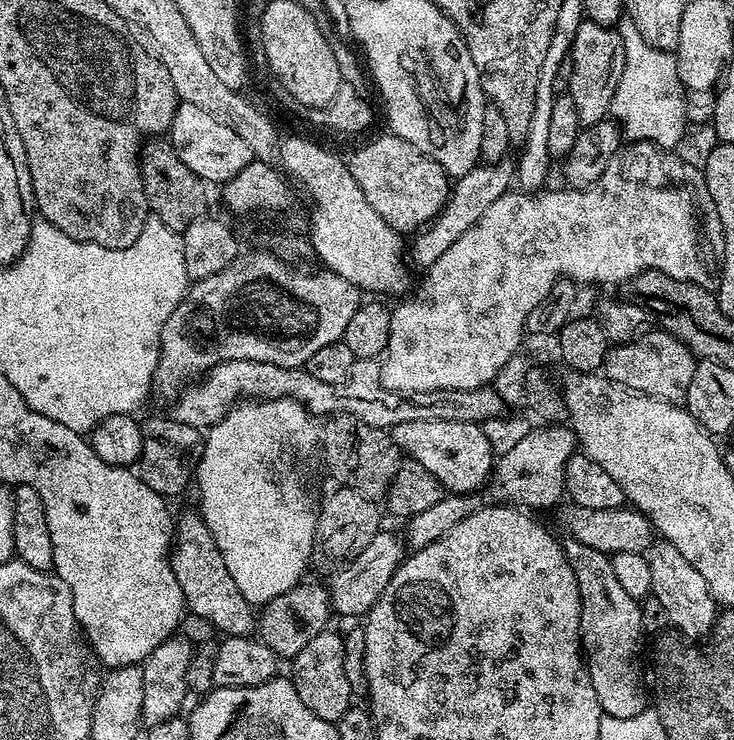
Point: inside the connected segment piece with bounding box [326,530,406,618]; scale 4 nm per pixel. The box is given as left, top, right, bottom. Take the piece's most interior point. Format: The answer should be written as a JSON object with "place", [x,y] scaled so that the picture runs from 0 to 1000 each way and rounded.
{"place":[481,796]}

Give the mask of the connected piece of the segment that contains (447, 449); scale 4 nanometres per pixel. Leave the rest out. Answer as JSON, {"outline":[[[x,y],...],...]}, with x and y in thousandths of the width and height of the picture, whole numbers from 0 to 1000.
{"outline":[[[560,568],[537,573],[531,580],[534,595],[545,605],[552,618],[567,622],[605,658],[606,666],[623,670],[636,670],[653,666],[654,658],[666,653],[673,631],[673,611],[670,616],[670,600],[665,589],[658,584],[654,573],[631,573],[623,568]]]}

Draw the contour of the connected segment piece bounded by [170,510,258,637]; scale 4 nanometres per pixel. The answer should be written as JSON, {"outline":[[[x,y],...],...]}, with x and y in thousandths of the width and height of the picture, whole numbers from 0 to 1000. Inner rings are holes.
{"outline":[[[262,689],[238,699],[237,734],[232,750],[234,769],[248,792],[255,826],[275,831],[290,843],[296,855],[307,861],[342,861],[350,853],[350,828],[345,818],[330,808],[319,781],[313,781],[313,770],[308,770],[308,758],[297,743],[297,732],[292,732],[292,722],[286,722],[286,711],[281,711],[271,691]]]}

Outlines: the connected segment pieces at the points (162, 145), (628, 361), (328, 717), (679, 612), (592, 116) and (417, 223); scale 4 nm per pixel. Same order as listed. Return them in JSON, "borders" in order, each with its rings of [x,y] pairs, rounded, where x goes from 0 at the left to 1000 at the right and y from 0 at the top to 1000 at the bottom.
{"borders":[[[[203,186],[191,201],[191,239],[196,261],[202,269],[202,285],[211,289],[232,311],[249,316],[259,300],[285,291],[285,250],[259,224],[248,220],[248,214],[237,208],[233,193],[223,186]]],[[[903,446],[888,447],[879,447],[853,465],[830,469],[820,499],[822,507],[865,530],[910,541],[914,546],[926,546],[940,527],[950,482],[943,480],[943,474],[922,454],[914,454]]],[[[443,851],[433,857],[433,862],[422,862],[403,886],[396,888],[398,909],[395,918],[401,932],[406,932],[406,943],[417,949],[417,954],[433,970],[456,978],[471,965],[471,959],[481,955],[482,936],[477,922],[471,922],[469,900],[469,862],[460,853]]],[[[890,734],[881,754],[886,759],[887,804],[902,814],[911,831],[911,845],[932,862],[963,861],[975,846],[978,818],[967,803],[967,792],[962,792],[962,781],[956,781],[956,776],[951,776],[951,770],[946,770],[946,765],[940,765],[940,759],[935,759],[935,754],[929,754],[913,734]]],[[[797,24],[787,35],[777,80],[779,104],[774,107],[772,128],[779,130],[782,143],[787,143],[792,169],[813,168],[830,155],[837,122],[842,122],[842,111],[847,111],[847,95],[853,89],[853,68],[843,42]]],[[[525,181],[493,196],[480,216],[473,218],[473,224],[493,262],[499,262],[499,273],[504,273],[523,299],[546,316],[561,316],[587,303],[610,272],[610,234],[584,214],[582,205],[574,205],[541,184]]]]}

